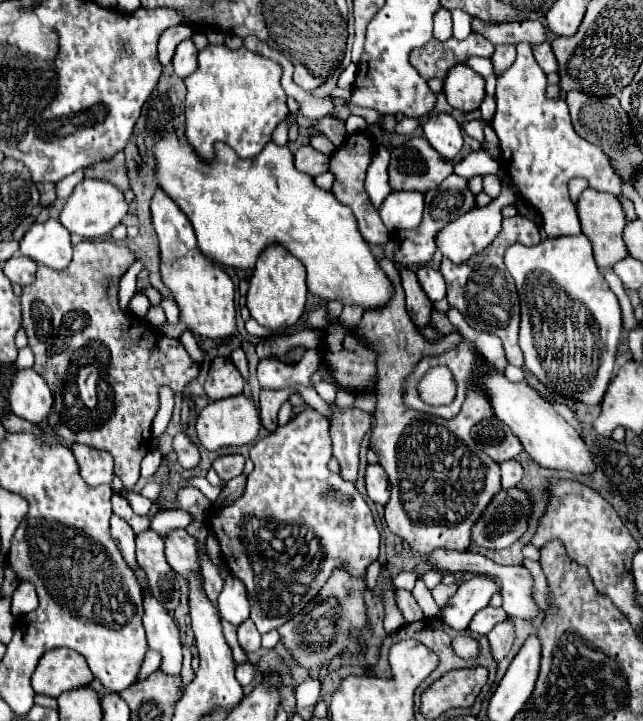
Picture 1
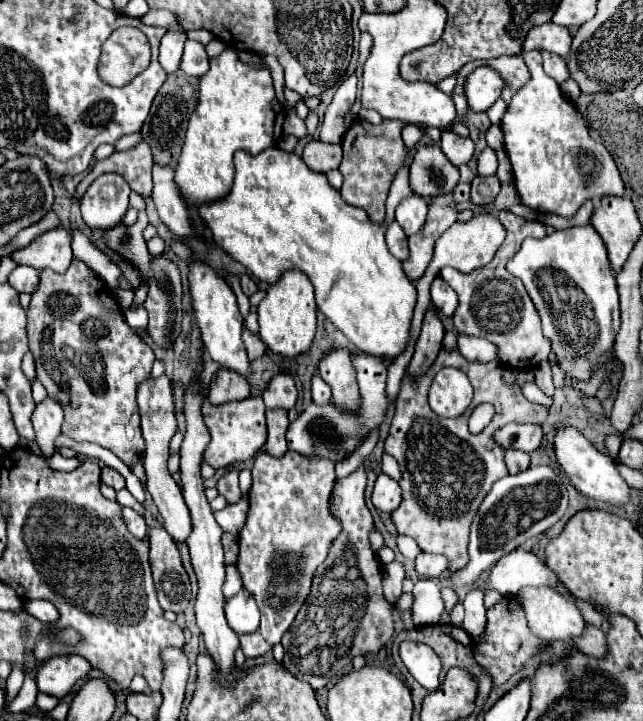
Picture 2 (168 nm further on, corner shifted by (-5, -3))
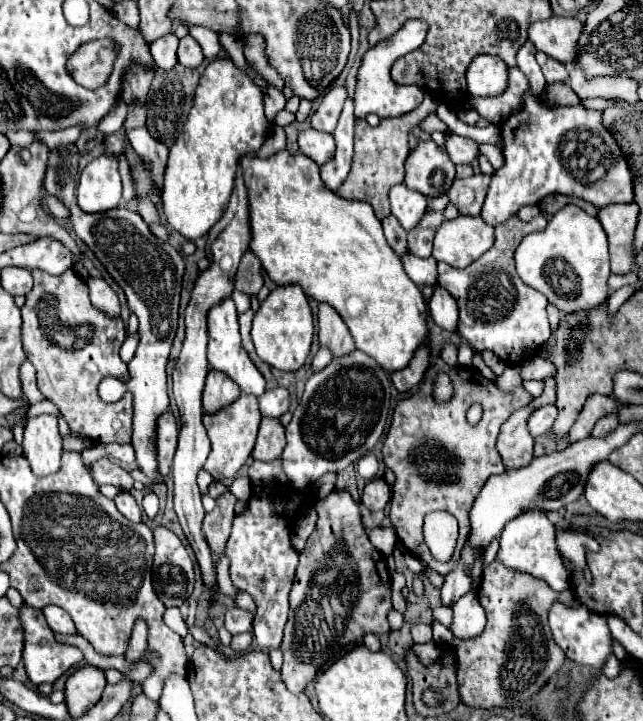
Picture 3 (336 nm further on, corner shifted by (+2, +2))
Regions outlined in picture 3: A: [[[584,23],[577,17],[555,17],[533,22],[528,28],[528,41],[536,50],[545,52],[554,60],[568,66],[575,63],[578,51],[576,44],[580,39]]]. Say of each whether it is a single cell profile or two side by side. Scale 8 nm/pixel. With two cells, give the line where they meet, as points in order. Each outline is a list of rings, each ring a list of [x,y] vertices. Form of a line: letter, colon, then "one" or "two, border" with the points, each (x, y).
A: one

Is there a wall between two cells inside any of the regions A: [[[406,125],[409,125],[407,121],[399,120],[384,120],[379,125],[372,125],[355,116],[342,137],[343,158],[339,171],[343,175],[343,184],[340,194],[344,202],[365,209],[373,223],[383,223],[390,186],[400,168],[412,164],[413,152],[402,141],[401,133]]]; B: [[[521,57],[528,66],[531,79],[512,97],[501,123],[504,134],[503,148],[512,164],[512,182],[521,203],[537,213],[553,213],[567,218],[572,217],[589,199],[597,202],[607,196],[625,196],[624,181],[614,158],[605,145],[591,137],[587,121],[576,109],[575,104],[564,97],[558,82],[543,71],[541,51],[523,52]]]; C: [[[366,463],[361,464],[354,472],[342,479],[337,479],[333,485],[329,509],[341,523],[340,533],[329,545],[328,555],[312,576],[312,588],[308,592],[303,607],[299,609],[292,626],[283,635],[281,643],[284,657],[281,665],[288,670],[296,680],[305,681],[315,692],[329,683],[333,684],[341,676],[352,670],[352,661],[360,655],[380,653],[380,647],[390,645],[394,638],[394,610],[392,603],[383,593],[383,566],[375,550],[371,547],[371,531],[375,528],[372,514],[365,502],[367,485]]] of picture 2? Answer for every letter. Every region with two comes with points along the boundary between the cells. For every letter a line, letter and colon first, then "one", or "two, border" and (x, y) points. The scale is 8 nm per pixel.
A: one
B: one
C: one

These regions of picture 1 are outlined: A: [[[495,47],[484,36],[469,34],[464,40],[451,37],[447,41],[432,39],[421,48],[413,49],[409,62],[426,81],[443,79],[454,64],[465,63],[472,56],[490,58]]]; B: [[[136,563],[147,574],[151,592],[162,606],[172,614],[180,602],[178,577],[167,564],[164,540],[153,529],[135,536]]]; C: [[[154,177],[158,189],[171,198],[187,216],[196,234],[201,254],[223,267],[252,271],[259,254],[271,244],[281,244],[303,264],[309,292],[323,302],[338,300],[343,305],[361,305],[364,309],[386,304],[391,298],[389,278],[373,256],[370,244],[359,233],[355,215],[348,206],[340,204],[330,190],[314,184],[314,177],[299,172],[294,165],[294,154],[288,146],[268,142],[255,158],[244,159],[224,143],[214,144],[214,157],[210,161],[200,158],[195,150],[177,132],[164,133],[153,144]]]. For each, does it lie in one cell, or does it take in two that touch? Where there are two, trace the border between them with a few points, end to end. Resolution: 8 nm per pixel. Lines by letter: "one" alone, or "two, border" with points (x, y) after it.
A: one
B: one
C: one

